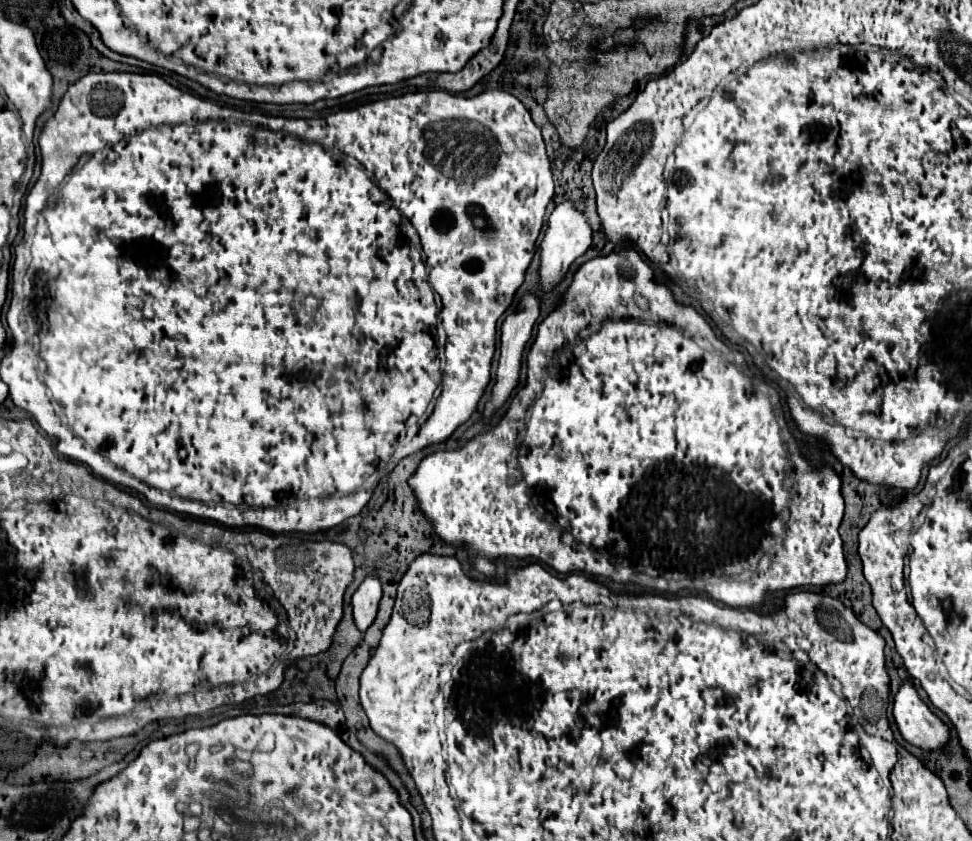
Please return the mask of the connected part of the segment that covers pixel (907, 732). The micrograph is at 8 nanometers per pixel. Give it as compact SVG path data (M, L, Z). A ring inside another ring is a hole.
M912 684L900 686L894 698L894 718L900 734L922 750L946 750L950 728L920 700Z

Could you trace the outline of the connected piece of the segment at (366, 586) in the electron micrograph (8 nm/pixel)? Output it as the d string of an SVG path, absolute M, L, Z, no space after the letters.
M370 574L354 592L352 608L354 608L354 622L360 632L366 632L376 618L378 602L382 598L382 586L376 574Z

